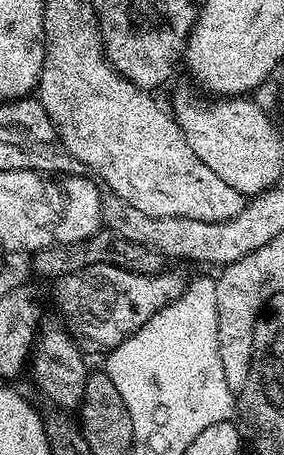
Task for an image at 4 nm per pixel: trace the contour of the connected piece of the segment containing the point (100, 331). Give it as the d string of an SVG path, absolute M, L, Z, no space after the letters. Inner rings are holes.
M89 263L81 271L61 274L56 281L59 318L73 339L88 353L116 350L122 341L142 329L154 313L173 303L186 286L186 279L171 269L159 271L157 275L139 275L113 263Z

